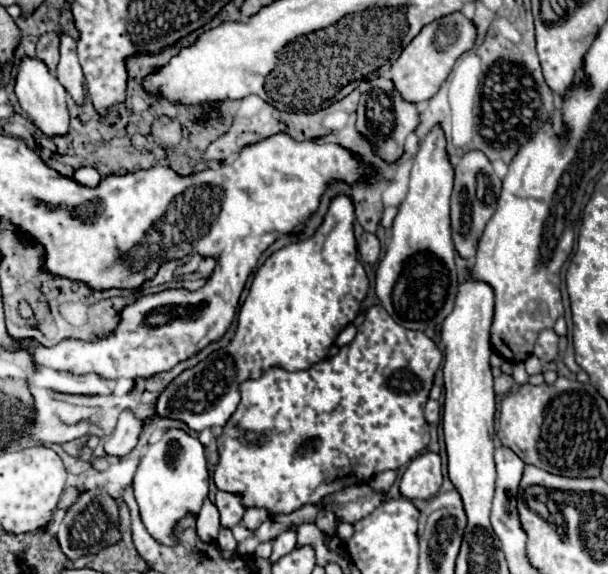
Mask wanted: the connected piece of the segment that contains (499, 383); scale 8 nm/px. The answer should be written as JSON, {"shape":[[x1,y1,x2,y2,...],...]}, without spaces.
{"shape":[[500,374,498,378,494,378,494,392,496,394,508,394,510,390,512,390,512,386,514,386,514,380,512,380,512,376,506,376,506,374]]}

